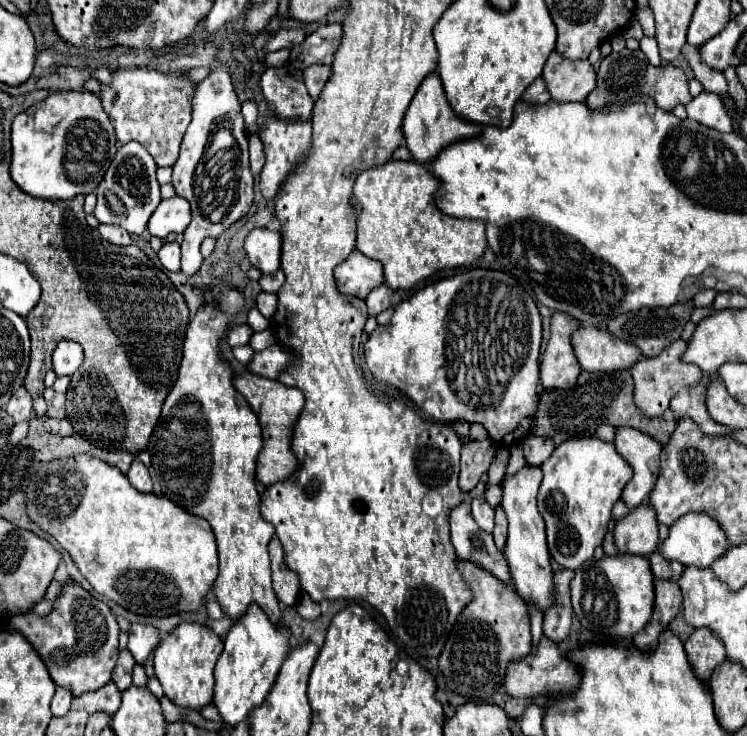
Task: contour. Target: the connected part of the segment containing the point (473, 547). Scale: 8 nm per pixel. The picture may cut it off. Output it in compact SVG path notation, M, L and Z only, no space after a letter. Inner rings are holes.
M461 502L451 510L451 542L461 560L471 560L491 574L495 574L505 584L511 584L509 566L505 556L497 550L493 536L479 530L471 516L471 504Z

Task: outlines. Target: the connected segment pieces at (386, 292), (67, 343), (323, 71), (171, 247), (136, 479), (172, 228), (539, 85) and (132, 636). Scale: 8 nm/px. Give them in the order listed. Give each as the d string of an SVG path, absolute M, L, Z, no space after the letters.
M381 284L377 286L375 290L371 290L367 296L365 296L365 304L367 304L367 310L371 316L377 316L379 312L387 310L391 306L391 296L393 296L393 290L387 286L387 284Z
M61 340L53 352L53 370L57 376L71 376L83 362L83 350L73 340Z
M313 64L303 70L303 80L305 80L307 92L313 100L321 94L323 86L327 84L327 78L329 78L329 66L325 66L325 64Z
M167 242L163 244L163 248L159 250L159 260L161 264L171 270L171 272L179 272L179 244L177 242Z
M137 458L133 460L133 464L127 472L127 478L129 478L131 486L135 486L139 492L153 492L153 482L149 478L149 472L147 472L145 464L139 462Z
M173 196L161 200L157 210L149 220L149 232L157 238L167 238L169 234L181 234L191 222L191 206L185 198Z
M537 78L523 94L523 100L529 102L529 104L541 104L541 102L549 102L551 96L547 92L547 86L543 82L543 78Z
M131 624L129 628L129 644L127 650L133 654L137 664L143 664L149 656L149 652L159 644L157 628L147 624Z

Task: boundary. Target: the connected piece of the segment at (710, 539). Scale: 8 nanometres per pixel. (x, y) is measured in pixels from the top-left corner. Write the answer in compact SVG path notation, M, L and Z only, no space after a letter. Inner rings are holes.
M689 512L683 518L679 518L671 530L667 540L661 542L661 554L667 560L679 560L685 566L697 566L697 568L709 568L717 558L721 558L729 550L727 536L719 522L711 518L705 512Z

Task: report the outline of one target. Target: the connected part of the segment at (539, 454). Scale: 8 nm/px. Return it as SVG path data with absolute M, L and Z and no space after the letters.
M529 436L525 440L525 458L527 464L531 466L539 466L553 450L555 450L555 442L547 442L547 438Z

